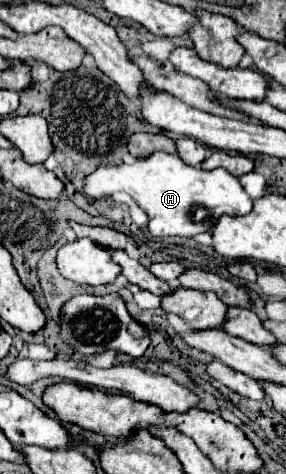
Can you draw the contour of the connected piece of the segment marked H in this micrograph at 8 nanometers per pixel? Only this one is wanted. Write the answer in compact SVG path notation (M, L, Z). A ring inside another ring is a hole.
M154 153L152 157L140 159L130 167L102 165L84 179L84 193L98 201L120 191L132 195L138 205L148 213L148 229L156 237L194 237L198 233L212 231L214 223L222 215L248 215L252 211L252 199L240 185L238 177L224 169L204 171L200 167L190 167L178 155L170 153ZM196 207L206 207L212 213L210 221L206 219L202 223L194 223L192 211Z

